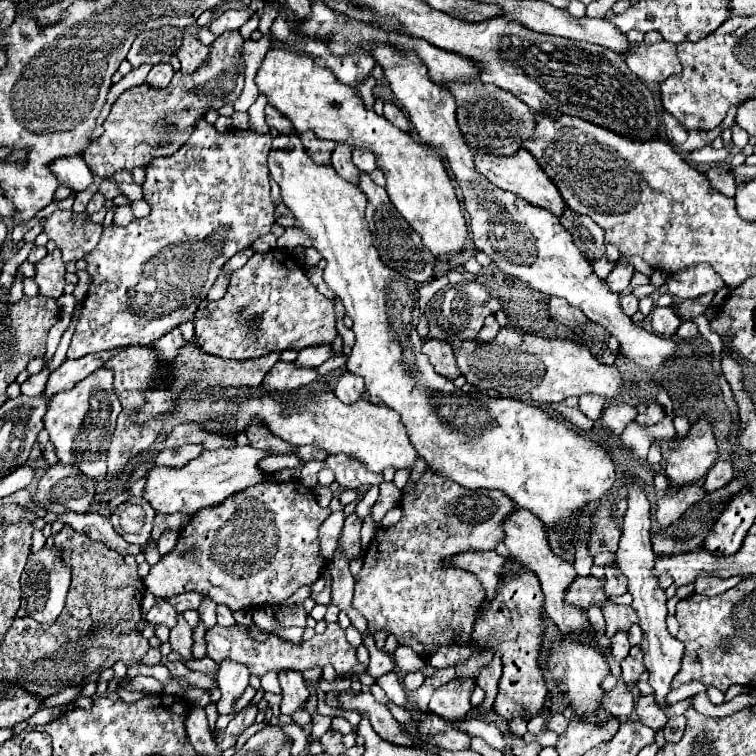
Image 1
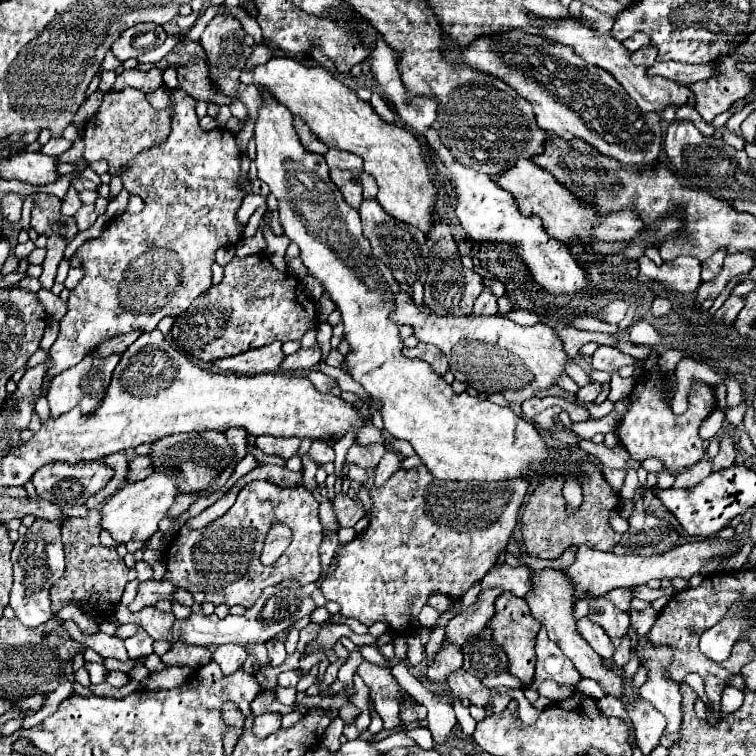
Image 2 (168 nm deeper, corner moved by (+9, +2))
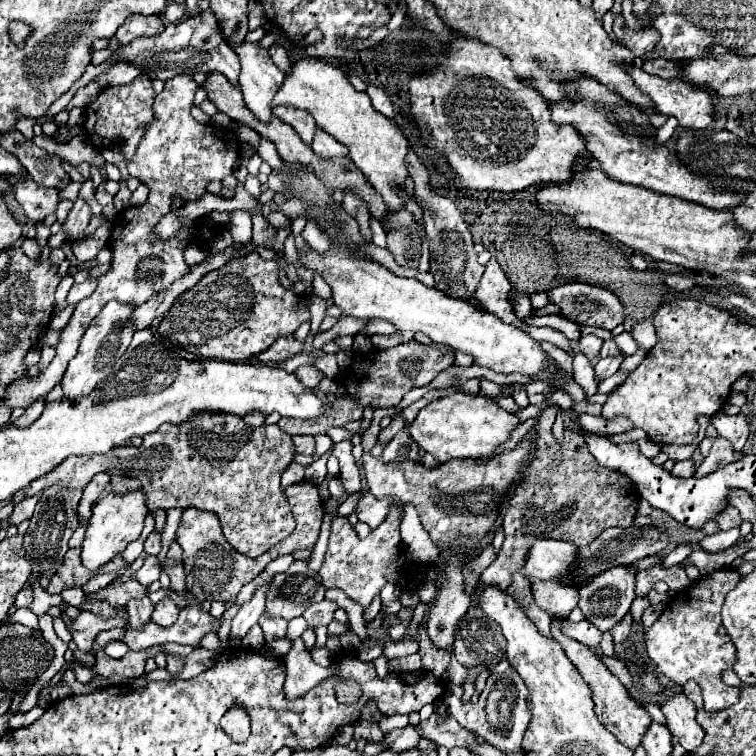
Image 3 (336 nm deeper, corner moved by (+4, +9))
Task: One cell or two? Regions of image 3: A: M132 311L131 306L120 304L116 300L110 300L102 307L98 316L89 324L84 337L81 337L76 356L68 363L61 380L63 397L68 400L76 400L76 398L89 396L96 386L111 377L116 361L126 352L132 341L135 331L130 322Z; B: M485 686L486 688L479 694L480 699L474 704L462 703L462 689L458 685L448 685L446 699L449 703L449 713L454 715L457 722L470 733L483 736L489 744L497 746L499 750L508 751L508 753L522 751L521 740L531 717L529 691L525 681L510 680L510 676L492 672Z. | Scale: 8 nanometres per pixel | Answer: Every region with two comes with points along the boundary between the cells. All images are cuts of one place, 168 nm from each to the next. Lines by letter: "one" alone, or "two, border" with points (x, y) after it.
A: one
B: one

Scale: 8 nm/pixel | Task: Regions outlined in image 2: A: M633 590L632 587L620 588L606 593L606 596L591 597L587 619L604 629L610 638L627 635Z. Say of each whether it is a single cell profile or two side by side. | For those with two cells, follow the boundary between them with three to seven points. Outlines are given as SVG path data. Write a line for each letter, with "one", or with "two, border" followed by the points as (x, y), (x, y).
A: two, border (605, 597), (621, 610), (629, 612)

